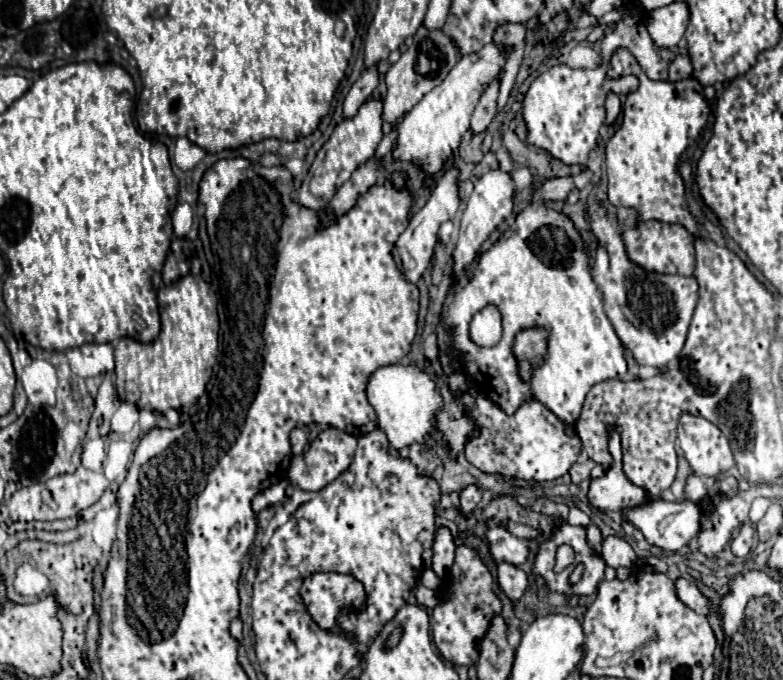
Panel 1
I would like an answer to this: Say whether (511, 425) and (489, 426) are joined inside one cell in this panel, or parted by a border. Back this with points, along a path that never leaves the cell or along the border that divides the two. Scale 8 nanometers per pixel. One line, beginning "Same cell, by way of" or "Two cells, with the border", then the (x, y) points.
Same cell, by way of (500, 427)

